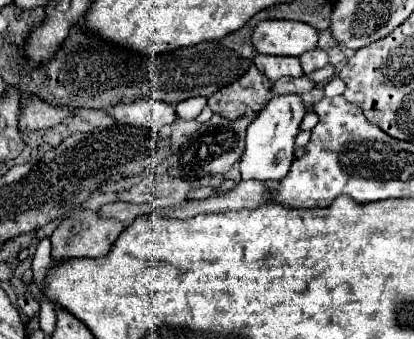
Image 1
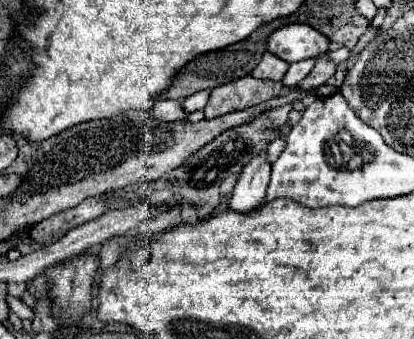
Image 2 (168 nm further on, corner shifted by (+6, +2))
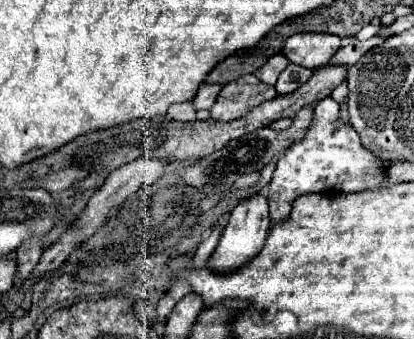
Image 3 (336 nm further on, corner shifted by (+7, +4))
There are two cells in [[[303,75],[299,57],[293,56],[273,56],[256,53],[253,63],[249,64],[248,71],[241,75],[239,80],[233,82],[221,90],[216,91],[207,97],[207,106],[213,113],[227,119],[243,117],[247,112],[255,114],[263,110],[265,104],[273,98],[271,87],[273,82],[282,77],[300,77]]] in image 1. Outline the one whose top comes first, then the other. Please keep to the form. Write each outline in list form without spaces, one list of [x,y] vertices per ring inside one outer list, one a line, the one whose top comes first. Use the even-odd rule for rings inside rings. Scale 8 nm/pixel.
[[[256,53],[253,64],[272,83],[282,77],[300,77],[303,75],[299,57]]]
[[[251,63],[249,64],[248,71],[241,75],[239,80],[207,97],[207,106],[210,107],[217,117],[221,116],[227,119],[243,117],[247,112],[260,113],[260,110],[263,110],[265,104],[273,98],[273,96],[271,96],[272,84],[272,81],[265,78],[265,76],[257,70],[255,64]]]

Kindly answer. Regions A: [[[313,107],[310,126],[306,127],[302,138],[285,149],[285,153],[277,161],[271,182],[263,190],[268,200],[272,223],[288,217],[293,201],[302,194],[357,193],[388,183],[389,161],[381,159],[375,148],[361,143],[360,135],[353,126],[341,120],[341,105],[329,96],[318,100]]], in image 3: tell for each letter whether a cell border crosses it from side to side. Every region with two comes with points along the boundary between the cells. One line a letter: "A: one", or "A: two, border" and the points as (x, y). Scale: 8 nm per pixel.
A: one

